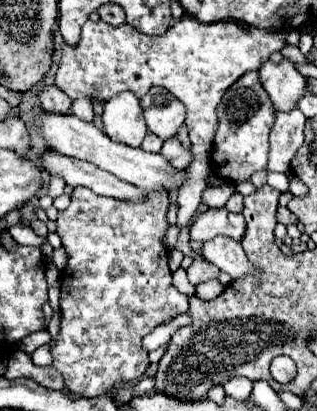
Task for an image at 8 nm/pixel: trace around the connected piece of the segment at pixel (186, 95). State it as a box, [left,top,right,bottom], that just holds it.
[57,17,285,227]

